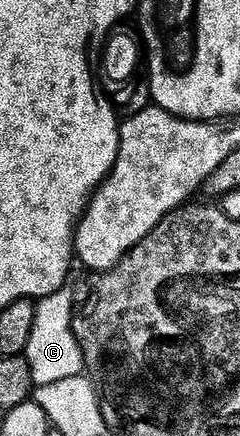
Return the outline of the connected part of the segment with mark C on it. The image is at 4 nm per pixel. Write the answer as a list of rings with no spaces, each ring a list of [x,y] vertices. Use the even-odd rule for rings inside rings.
[[[70,285],[64,286],[56,293],[43,297],[37,302],[34,328],[27,343],[25,362],[31,369],[35,386],[49,385],[66,378],[79,377],[83,374],[84,356],[81,345],[73,333],[72,319],[76,310],[74,291]]]

